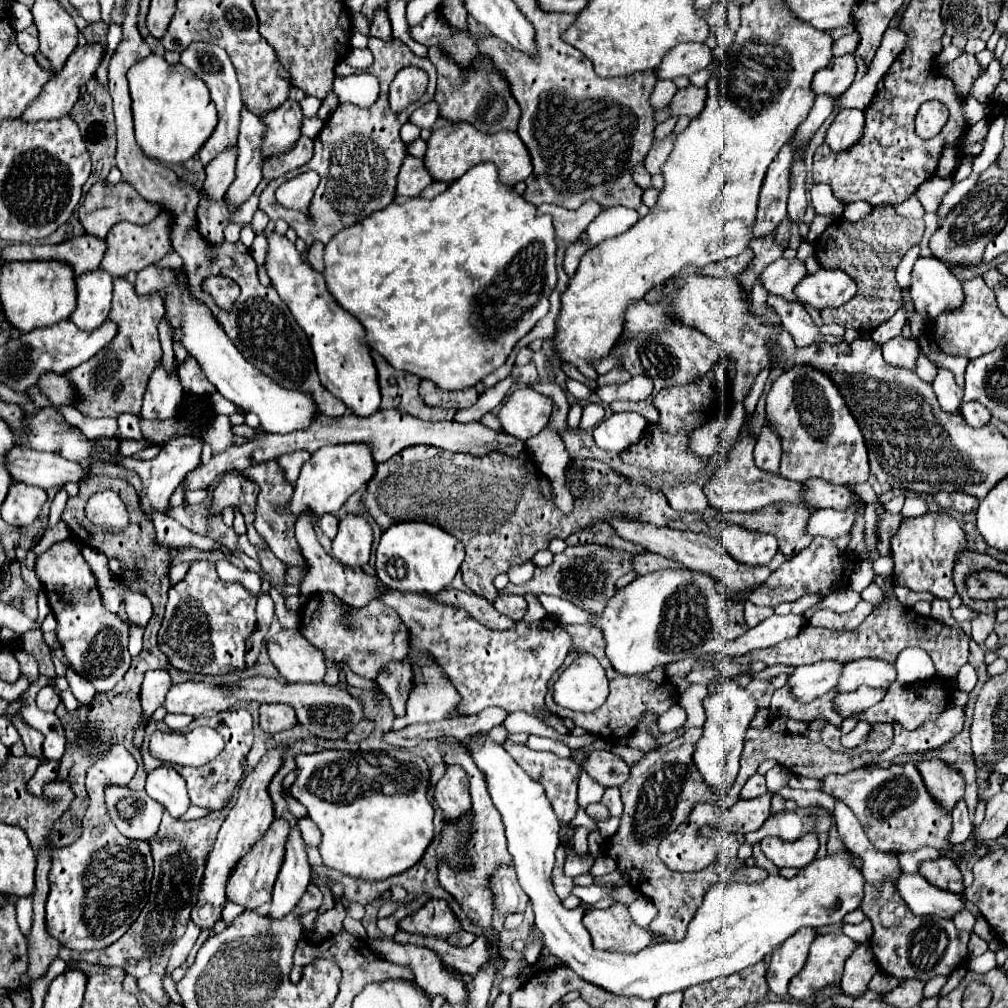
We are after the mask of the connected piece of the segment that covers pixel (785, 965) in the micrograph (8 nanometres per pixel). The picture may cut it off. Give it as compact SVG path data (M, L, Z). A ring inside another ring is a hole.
M803 928L773 952L771 966L767 968L765 974L767 986L773 994L781 998L787 996L789 980L805 966L805 960L809 956L809 946L813 940L815 940L813 928Z

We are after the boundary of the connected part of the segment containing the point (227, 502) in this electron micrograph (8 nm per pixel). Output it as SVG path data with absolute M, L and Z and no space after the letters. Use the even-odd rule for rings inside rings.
M229 472L213 492L213 500L207 506L207 518L213 514L223 514L223 510L231 506L245 516L246 525L252 524L259 491L257 484L245 480L243 476L237 476L235 472Z

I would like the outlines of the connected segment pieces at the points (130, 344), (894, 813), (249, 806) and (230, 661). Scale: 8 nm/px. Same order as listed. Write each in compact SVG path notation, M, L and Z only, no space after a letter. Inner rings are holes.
M117 278L113 282L113 302L109 320L117 324L117 336L101 352L97 352L97 356L69 372L73 388L81 392L81 404L77 404L77 410L81 414L91 418L117 418L123 412L137 414L141 410L141 400L149 376L161 360L159 320L163 318L163 312L165 308L159 292L137 296L133 284L129 284L125 278ZM119 386L121 390L115 392Z
M915 764L903 766L863 766L847 774L821 778L823 792L847 804L861 822L869 842L881 852L911 852L923 846L937 850L947 846L951 816L929 796Z
M283 748L267 752L261 758L261 762L257 764L257 768L243 780L243 784L239 788L237 804L231 806L231 810L229 810L229 814L227 814L227 818L225 818L225 822L223 822L223 826L217 834L215 846L213 846L213 850L209 854L209 860L207 860L205 880L203 880L203 888L199 892L197 906L191 910L191 920L201 930L213 930L215 922L221 920L221 910L227 904L225 886L227 886L229 874L237 866L237 860L241 860L241 856L245 856L253 848L253 844L257 840L261 840L261 836L265 836L265 832L269 830L269 824L273 822L273 802L267 794L267 784L271 782L273 774L279 770L281 754L283 754Z
M193 562L185 578L169 588L169 600L157 636L161 652L173 668L183 672L207 676L243 672L247 668L245 642L255 630L255 602L257 598L241 584L219 580L213 562Z

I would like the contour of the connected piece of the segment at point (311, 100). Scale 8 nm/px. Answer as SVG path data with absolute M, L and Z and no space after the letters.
M305 96L299 104L301 104L301 110L305 116L315 116L319 106L321 106L321 100L317 100L315 96Z

